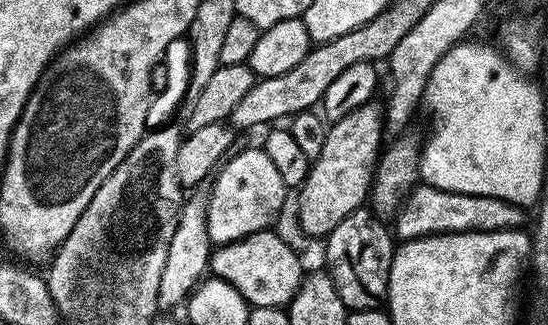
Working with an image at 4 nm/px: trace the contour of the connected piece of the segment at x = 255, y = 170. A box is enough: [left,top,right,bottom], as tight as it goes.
[206,149,288,244]

